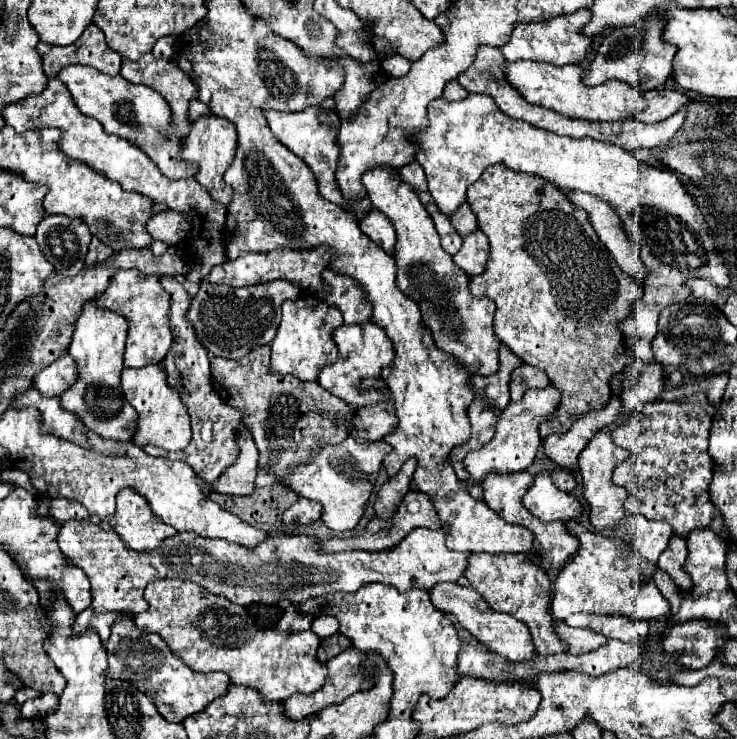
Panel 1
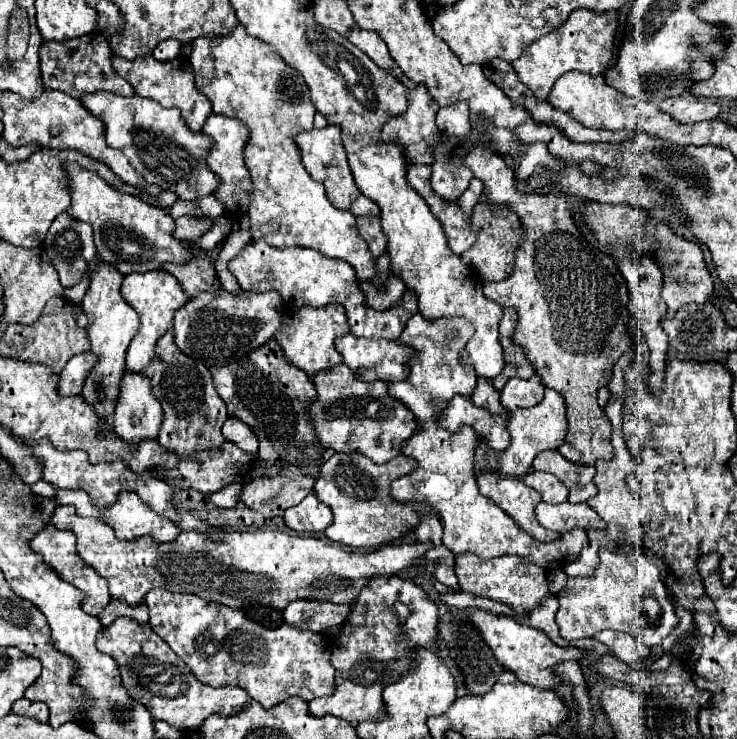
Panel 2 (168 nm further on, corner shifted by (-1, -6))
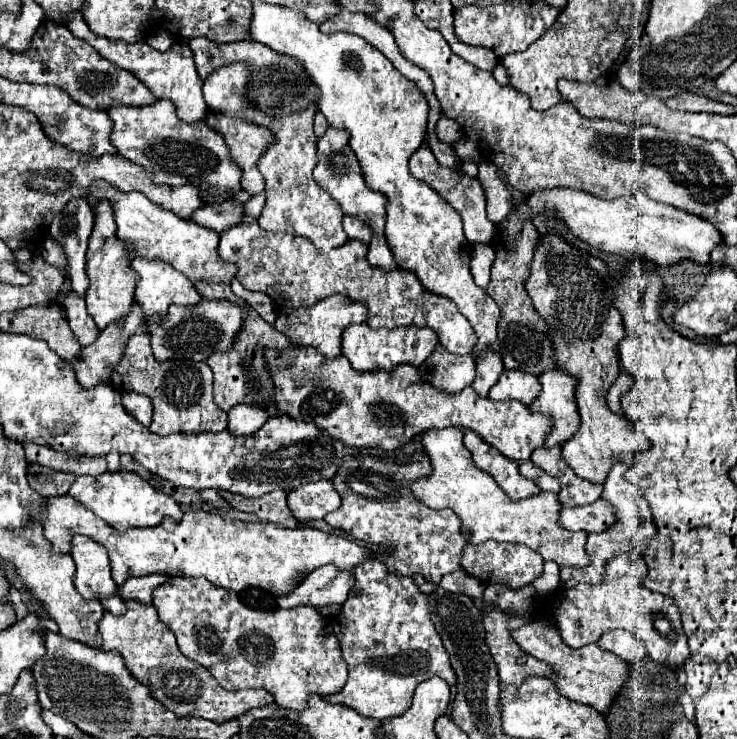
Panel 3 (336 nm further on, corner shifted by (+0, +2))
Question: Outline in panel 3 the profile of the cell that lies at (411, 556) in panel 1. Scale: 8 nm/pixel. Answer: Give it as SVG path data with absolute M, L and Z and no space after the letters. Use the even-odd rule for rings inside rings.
M60 495L60 497L48 497L46 513L40 519L44 525L44 537L52 543L54 551L58 551L58 553L68 553L70 531L86 535L86 537L94 539L96 543L100 543L108 551L112 579L116 581L116 585L122 585L130 577L152 575L152 573L170 575L170 577L186 575L186 577L206 577L210 583L214 583L214 587L222 587L222 589L228 589L234 593L240 593L248 587L260 587L260 589L266 589L280 597L280 595L292 593L306 573L310 573L322 565L334 563L340 571L350 571L358 563L376 559L376 555L372 551L362 549L354 541L338 537L338 535L330 535L330 533L314 529L314 527L300 525L296 529L286 529L286 527L278 527L274 523L260 523L260 521L246 523L246 521L238 521L238 519L222 519L220 515L212 515L202 509L186 511L179 522L164 519L158 527L130 529L130 531L118 533L110 525L106 525L102 519L98 519L92 511L82 507L82 503L78 503L76 499L70 499L70 495Z

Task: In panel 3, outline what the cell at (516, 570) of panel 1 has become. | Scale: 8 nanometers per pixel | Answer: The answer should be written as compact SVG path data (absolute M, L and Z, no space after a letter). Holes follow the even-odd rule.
M486 541L480 545L466 545L464 553L462 553L462 569L468 575L480 579L484 585L500 581L502 585L520 589L524 585L530 585L534 579L538 579L542 575L542 565L544 565L542 555L538 555L534 549L530 549L526 545Z

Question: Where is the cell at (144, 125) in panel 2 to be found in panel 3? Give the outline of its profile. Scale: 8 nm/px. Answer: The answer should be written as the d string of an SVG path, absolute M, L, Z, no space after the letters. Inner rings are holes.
M158 99L158 103L152 103L146 107L110 107L110 111L106 111L106 113L110 115L110 119L114 123L110 139L116 145L118 155L122 155L128 161L142 165L146 171L150 171L154 183L170 185L170 187L180 187L186 183L196 185L200 191L200 197L206 203L226 201L234 193L240 191L240 169L238 169L238 165L234 165L230 161L228 147L226 147L222 135L218 131L210 129L204 121L184 123L182 119L178 119L174 105L168 99Z

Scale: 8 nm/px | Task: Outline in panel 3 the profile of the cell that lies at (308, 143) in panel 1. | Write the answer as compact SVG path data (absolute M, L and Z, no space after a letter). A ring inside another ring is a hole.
M328 127L326 133L322 137L318 137L316 141L316 157L318 157L318 163L314 167L314 179L316 183L326 189L332 199L344 209L346 215L352 215L352 217L358 217L362 221L366 221L374 235L372 235L372 241L368 245L368 263L372 267L380 267L384 271L392 271L396 269L396 263L394 263L394 257L392 257L392 251L390 247L386 245L386 239L384 239L384 223L386 223L386 197L378 191L372 191L366 187L364 183L364 177L362 177L362 171L360 171L360 165L358 165L358 159L354 155L354 151L350 151L350 145L348 145L348 133L342 131L342 129L334 129L334 127Z

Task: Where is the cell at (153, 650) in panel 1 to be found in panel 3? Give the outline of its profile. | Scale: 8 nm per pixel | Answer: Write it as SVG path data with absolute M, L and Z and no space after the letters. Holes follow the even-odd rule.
M128 599L124 615L114 617L108 611L104 613L98 623L98 633L102 637L102 649L118 651L124 657L124 665L132 673L132 677L146 685L152 697L178 717L194 715L222 723L248 709L270 705L274 701L274 697L262 689L226 691L224 687L220 687L208 669L180 653L174 633L158 619L152 605L142 605Z

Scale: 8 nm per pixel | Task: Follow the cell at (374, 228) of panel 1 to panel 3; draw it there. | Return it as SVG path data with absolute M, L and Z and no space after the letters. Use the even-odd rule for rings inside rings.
M348 215L344 217L344 231L350 239L358 239L362 243L370 243L370 239L372 239L370 227L356 217L348 217Z

